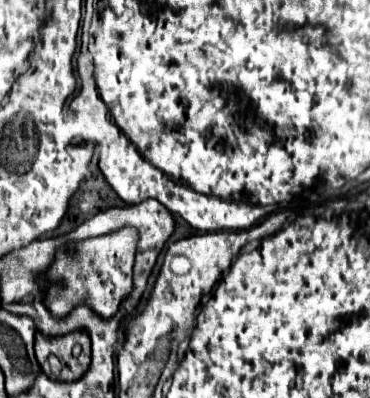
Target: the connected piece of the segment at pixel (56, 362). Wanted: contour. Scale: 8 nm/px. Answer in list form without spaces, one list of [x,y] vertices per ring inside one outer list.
[[[72,332],[60,338],[36,334],[34,348],[42,372],[54,382],[74,382],[90,366],[90,338],[86,332]]]

